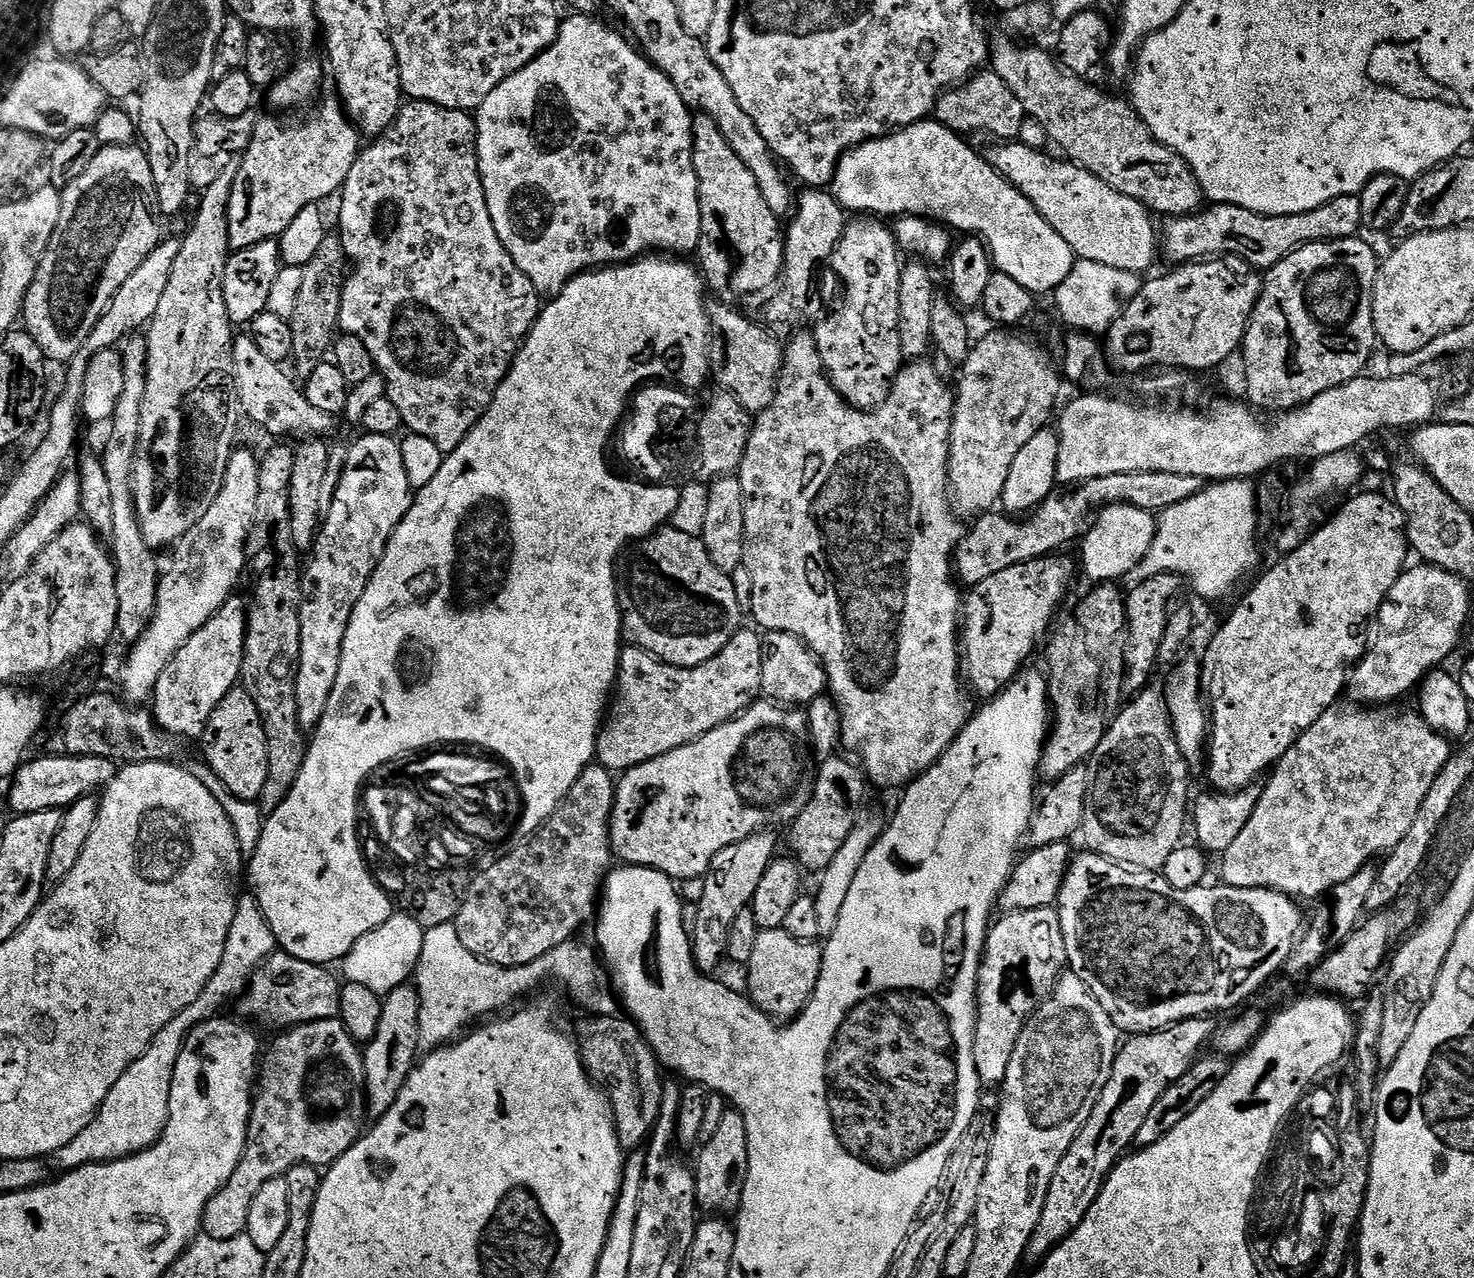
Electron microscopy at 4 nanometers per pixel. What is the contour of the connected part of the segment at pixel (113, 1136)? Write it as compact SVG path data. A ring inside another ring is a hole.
M244 894L236 902L234 922L230 922L230 934L226 934L226 946L222 950L222 962L218 962L218 970L214 970L214 978L202 990L200 997L186 1010L182 1010L150 1042L146 1054L138 1058L114 1082L114 1090L106 1094L106 1102L96 1112L96 1117L70 1142L70 1146L62 1146L58 1153L61 1169L71 1170L84 1164L102 1164L106 1160L121 1160L124 1156L132 1156L147 1148L153 1148L160 1141L160 1135L168 1121L170 1110L170 1086L174 1082L174 1066L178 1062L178 1054L184 1045L189 1032L205 1020L213 1019L216 1012L227 1000L243 997L253 972L277 951L274 930L270 930L270 922L260 909L255 895Z

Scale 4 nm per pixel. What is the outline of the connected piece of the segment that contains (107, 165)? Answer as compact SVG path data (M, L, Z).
M110 144L94 154L94 162L68 184L60 194L60 217L44 257L40 259L34 282L30 282L22 309L22 324L38 342L49 361L69 362L90 338L94 326L102 318L108 304L118 294L122 282L146 262L146 258L162 242L162 217L156 206L154 174L143 147L132 144Z

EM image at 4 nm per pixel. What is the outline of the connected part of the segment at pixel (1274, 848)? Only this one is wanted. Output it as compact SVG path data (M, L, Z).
M1396 706L1340 707L1333 707L1326 714L1322 714L1322 718L1318 718L1318 722L1310 726L1310 730L1303 732L1271 769L1267 777L1268 785L1260 788L1260 797L1254 806L1254 814L1250 814L1250 822L1242 826L1242 834L1238 834L1238 838L1234 838L1232 845L1222 853L1221 860L1224 861L1220 864L1219 879L1223 883L1239 888L1274 888L1277 892L1287 892L1293 898L1322 896L1334 886L1338 886L1338 882L1346 882L1346 878L1352 878L1362 866L1373 863L1377 859L1376 855L1379 857L1391 852L1394 846L1398 846L1398 842L1402 842L1402 838L1406 838L1406 830L1414 826L1414 817L1430 791L1430 786L1434 786L1434 778L1438 778L1442 766L1446 766L1446 762L1452 757L1454 748L1453 745L1448 745L1451 744L1449 737L1433 728L1416 710L1399 712L1398 709L1392 708Z

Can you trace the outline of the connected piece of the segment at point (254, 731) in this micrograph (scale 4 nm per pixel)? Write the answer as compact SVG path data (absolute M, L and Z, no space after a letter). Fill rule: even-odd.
M237 686L222 698L202 737L206 760L241 803L256 802L269 780L269 746L264 721L252 693Z

